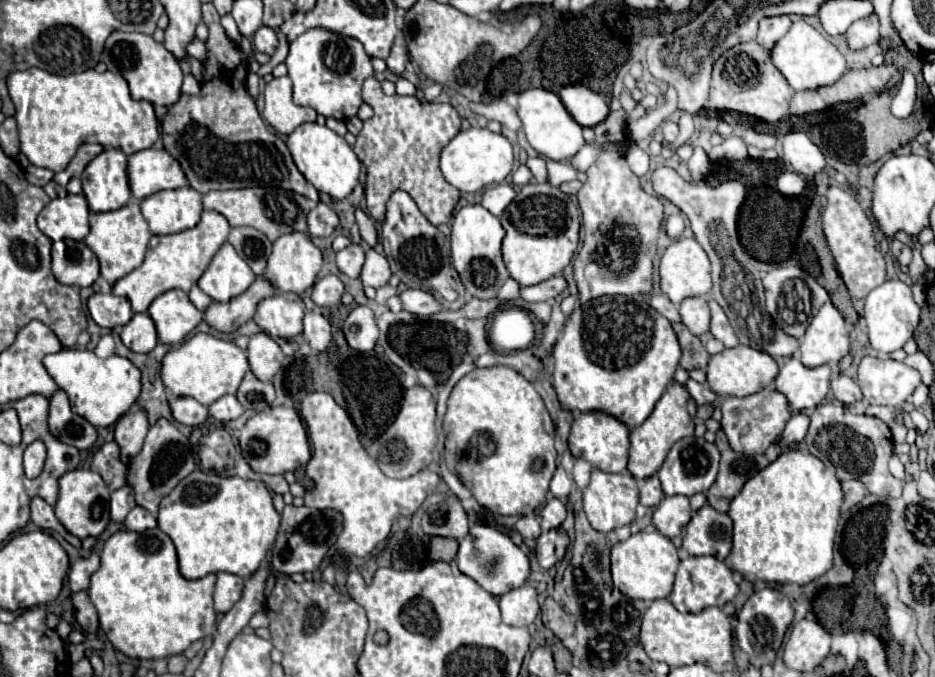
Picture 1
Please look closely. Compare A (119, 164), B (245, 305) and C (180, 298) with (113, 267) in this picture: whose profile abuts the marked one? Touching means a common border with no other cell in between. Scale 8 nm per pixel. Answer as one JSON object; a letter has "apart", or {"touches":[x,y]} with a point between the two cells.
{"A":{"touches":[111,210]},"B":"apart","C":"apart"}

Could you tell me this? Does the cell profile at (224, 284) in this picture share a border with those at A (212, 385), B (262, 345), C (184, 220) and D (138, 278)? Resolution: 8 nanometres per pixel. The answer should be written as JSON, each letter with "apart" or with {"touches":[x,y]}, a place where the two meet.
{"A":"apart","B":"apart","C":"apart","D":{"touches":[210,261]}}

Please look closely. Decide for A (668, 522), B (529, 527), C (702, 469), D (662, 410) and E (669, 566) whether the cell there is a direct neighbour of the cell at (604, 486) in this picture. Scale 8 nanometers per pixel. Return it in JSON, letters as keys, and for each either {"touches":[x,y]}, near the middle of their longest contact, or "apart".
{"A":"apart","B":"apart","C":"apart","D":{"touches":[632,475]},"E":{"touches":[624,525]}}

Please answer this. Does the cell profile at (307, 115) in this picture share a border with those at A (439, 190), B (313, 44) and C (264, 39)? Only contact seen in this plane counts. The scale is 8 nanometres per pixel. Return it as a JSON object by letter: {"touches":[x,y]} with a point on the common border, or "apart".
{"A":"apart","B":{"touches":[294,101]},"C":"apart"}

